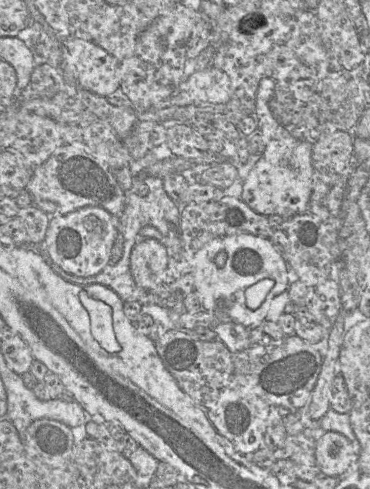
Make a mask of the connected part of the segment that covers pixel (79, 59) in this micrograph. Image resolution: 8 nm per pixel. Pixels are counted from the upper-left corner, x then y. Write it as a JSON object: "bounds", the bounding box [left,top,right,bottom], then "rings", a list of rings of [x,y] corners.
{"bounds":[62,37,120,96],"rings":[[[69,37],[62,45],[62,60],[74,64],[81,88],[110,96],[120,88],[118,59],[92,39]]]}

